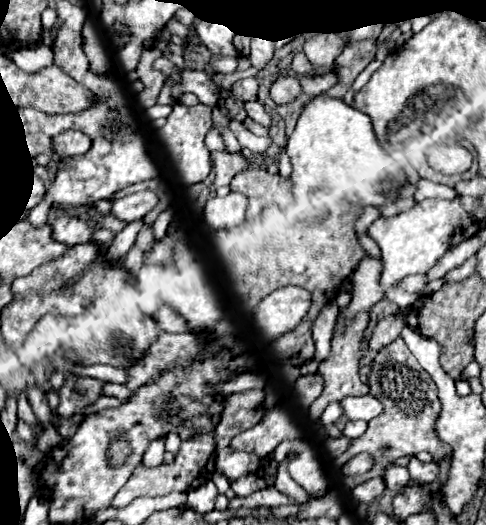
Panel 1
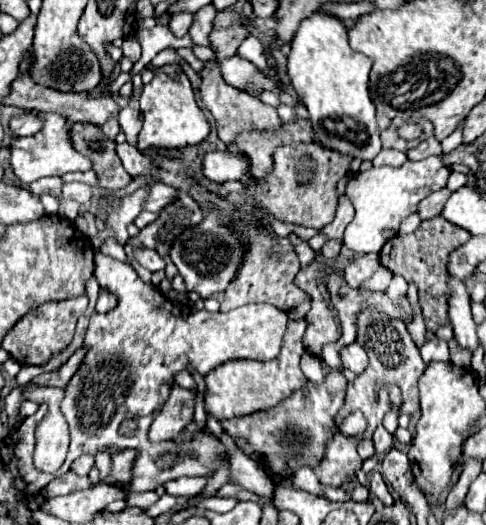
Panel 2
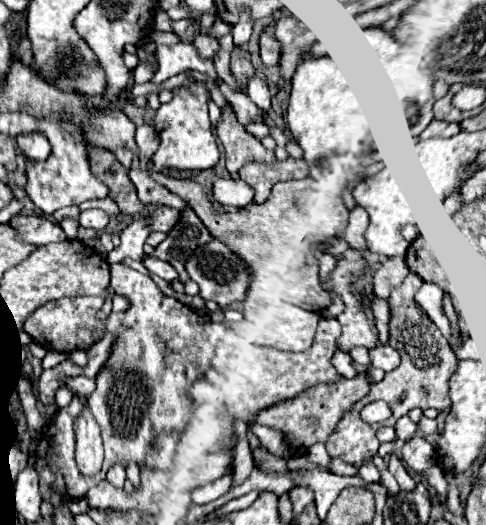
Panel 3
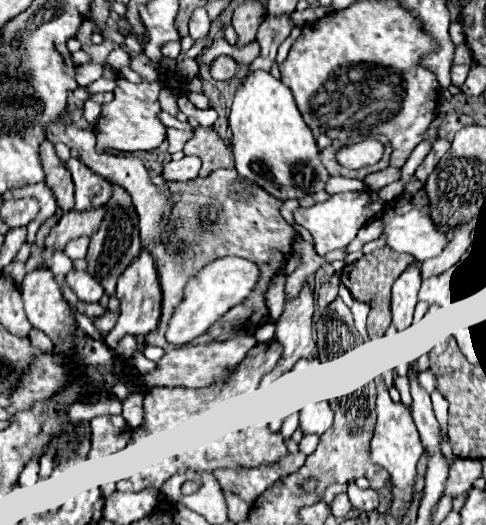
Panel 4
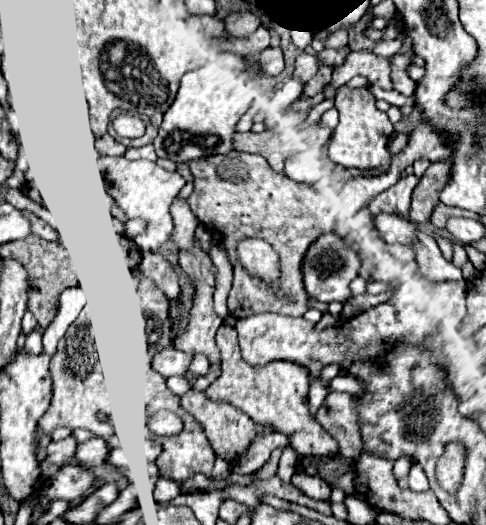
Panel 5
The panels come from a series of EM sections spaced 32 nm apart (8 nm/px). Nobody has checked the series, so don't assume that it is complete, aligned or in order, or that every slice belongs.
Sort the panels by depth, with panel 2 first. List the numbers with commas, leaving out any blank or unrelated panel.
2, 3, 5, 1, 4

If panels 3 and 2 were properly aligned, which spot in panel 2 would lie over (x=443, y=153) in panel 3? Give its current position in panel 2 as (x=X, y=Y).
(x=396, y=178)

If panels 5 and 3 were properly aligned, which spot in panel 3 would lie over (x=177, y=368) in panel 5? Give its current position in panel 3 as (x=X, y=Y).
(x=377, y=363)

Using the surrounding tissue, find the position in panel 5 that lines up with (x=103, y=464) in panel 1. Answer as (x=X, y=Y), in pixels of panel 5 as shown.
(x=461, y=482)

